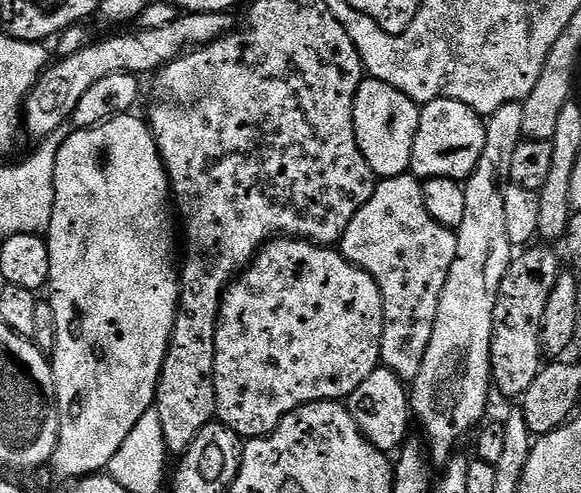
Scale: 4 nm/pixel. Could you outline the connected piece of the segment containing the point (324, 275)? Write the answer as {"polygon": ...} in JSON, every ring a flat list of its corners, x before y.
{"polygon":[[275,237,260,246,257,254,250,260,249,266,238,277,232,278,227,284,219,301,219,313,215,321,213,336,213,354,211,356,210,378,215,389,215,415,218,422,230,427,236,435,244,440,261,439,270,435,283,416,290,411,296,411,306,403,325,403,328,401,343,401,352,395,380,366,379,342,383,328,383,302,381,293,367,271,361,270,344,257,338,250,327,245,320,245,298,237]]}

